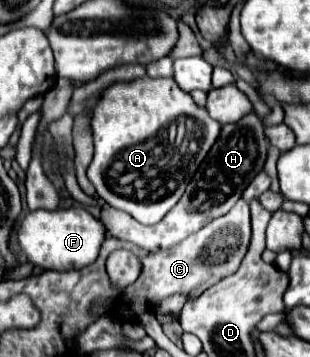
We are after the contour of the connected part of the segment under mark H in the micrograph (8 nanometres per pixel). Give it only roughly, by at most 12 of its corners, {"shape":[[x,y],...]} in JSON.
{"shape":[[249,114],[223,126],[185,194],[153,226],[107,206],[113,238],[171,248],[227,214],[263,168]]}

